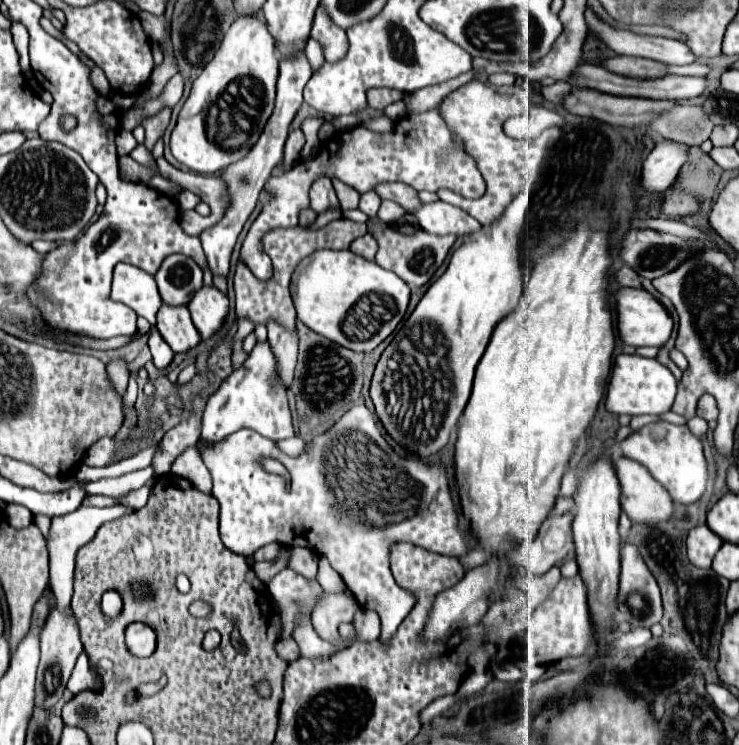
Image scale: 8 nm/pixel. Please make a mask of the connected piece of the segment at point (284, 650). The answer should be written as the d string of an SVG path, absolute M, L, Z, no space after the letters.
M293 638L279 640L275 649L277 650L277 654L288 663L293 662L293 660L296 660L300 656L299 647Z

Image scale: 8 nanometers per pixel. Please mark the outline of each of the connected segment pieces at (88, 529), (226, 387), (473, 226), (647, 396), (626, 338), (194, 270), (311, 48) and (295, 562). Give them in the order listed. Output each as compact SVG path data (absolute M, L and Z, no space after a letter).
M117 504L113 508L98 508L92 506L79 506L75 512L69 512L65 516L57 516L53 518L51 524L51 542L49 542L49 566L51 566L51 588L55 590L59 604L63 606L63 610L71 610L69 602L71 602L71 594L73 594L73 568L75 568L75 552L87 544L93 534L97 532L97 528L109 520L115 520L127 512L133 512L131 508L125 508L123 504Z
M257 344L249 358L243 362L241 368L233 370L231 376L219 386L219 390L209 398L205 414L203 414L203 432L201 440L205 442L219 442L231 432L239 428L251 428L271 440L293 438L293 418L287 406L285 386L279 384L277 390L271 388L269 376L277 376L275 370L275 356L269 350L269 344Z
M443 200L421 204L413 216L417 218L419 226L431 234L457 234L465 236L475 230L479 230L479 222L471 218L465 210L459 210L453 204L447 204Z
M619 354L613 364L611 380L607 386L605 408L615 414L665 414L671 410L677 394L677 380L669 368L659 364L655 358L643 358L637 354Z
M621 288L617 292L617 328L619 336L629 346L657 346L661 348L673 332L673 320L667 310L643 288Z
M171 254L161 264L159 272L155 274L159 294L165 304L181 306L191 300L191 294L203 286L203 270L185 254Z
M309 38L305 50L307 50L307 58L309 58L311 66L313 66L313 72L319 70L319 66L325 62L325 58L323 58L323 48L319 46L319 42L317 42L315 38Z
M294 547L288 567L294 567L297 572L307 576L309 580L313 580L318 571L318 557L309 549Z

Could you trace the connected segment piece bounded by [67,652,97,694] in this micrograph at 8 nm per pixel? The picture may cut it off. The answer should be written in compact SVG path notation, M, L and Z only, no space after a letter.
M83 652L83 654L79 656L79 660L77 660L77 666L75 666L71 678L69 678L67 690L69 690L71 694L79 694L81 690L89 690L89 688L91 688L91 690L97 688L97 678L95 678L95 674L91 672L89 662L87 662L87 656L85 656L85 652Z

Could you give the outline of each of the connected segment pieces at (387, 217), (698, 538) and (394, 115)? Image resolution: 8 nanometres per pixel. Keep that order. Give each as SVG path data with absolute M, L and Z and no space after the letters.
M383 200L381 206L379 206L379 214L377 214L377 216L379 216L385 224L393 224L393 222L401 220L405 214L407 214L407 210L405 210L401 204L397 204L397 202L393 202L393 200Z
M697 526L687 536L687 556L691 558L693 566L711 568L713 556L721 548L723 540L711 532L707 526Z
M399 100L399 102L389 104L383 112L385 112L391 120L399 120L399 118L403 118L403 116L407 114L407 106L405 106L405 102L403 102L403 100Z

